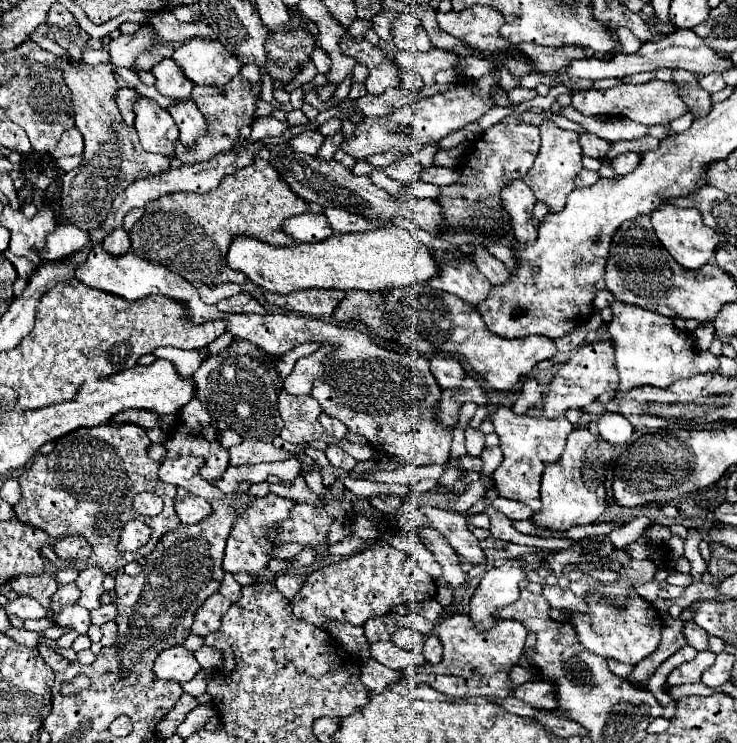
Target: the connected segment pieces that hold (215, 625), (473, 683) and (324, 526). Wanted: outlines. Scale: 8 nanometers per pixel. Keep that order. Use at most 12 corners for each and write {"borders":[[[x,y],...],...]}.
{"borders":[[[213,593],[195,613],[191,633],[205,637],[221,627],[231,601]],[[467,613],[439,623],[443,673],[406,667],[451,697],[505,699],[525,627],[481,633]],[[295,503],[279,525],[279,545],[299,541],[321,555],[333,517],[325,509]]]}

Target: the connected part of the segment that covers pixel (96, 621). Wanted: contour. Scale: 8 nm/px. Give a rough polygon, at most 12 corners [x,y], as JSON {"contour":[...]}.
{"contour":[[101,605],[91,613],[93,625],[115,621],[117,605]]}

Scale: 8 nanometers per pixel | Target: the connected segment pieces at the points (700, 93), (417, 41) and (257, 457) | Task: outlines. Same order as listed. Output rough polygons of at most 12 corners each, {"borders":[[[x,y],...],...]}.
{"borders":[[[697,83],[679,85],[679,95],[695,117],[711,111],[711,95]],[[413,13],[391,23],[395,49],[427,51],[431,41]],[[243,439],[229,449],[229,465],[285,461],[273,443]]]}

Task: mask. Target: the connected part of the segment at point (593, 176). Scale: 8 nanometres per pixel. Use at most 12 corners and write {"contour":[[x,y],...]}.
{"contour":[[581,169],[575,177],[577,187],[597,183],[597,171]]}

